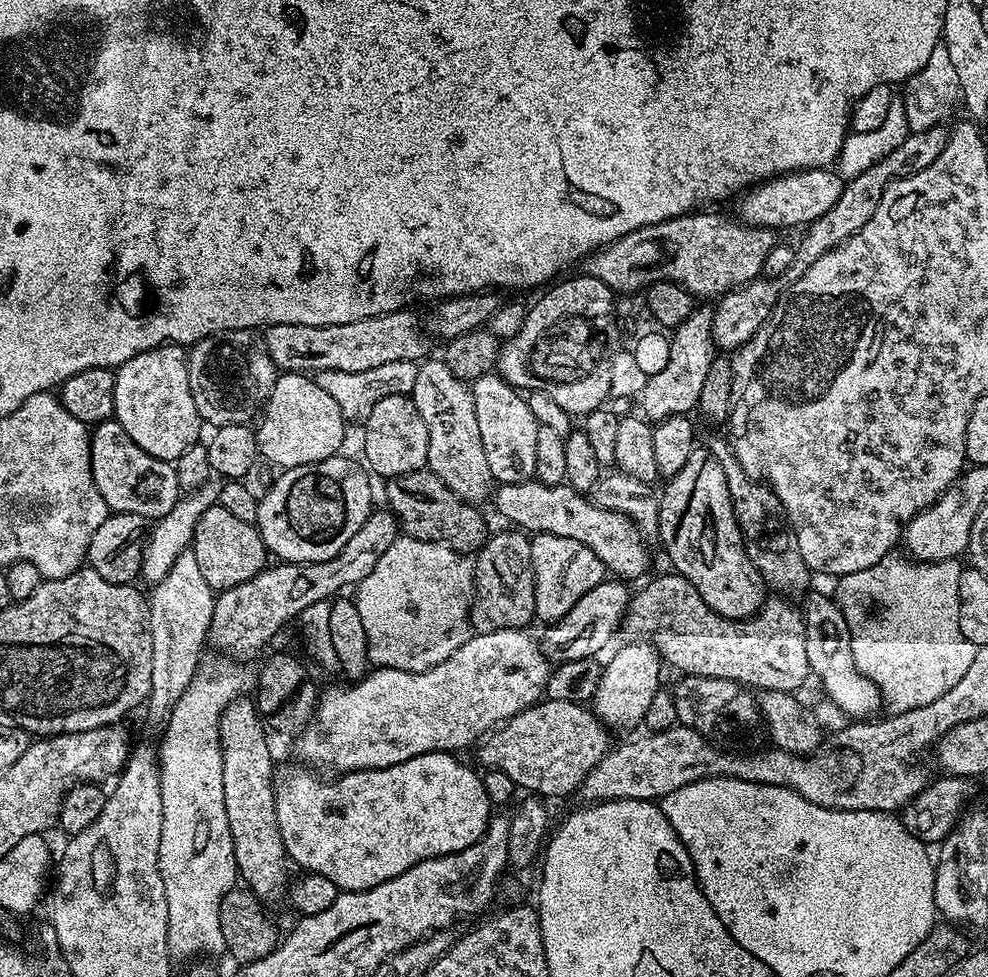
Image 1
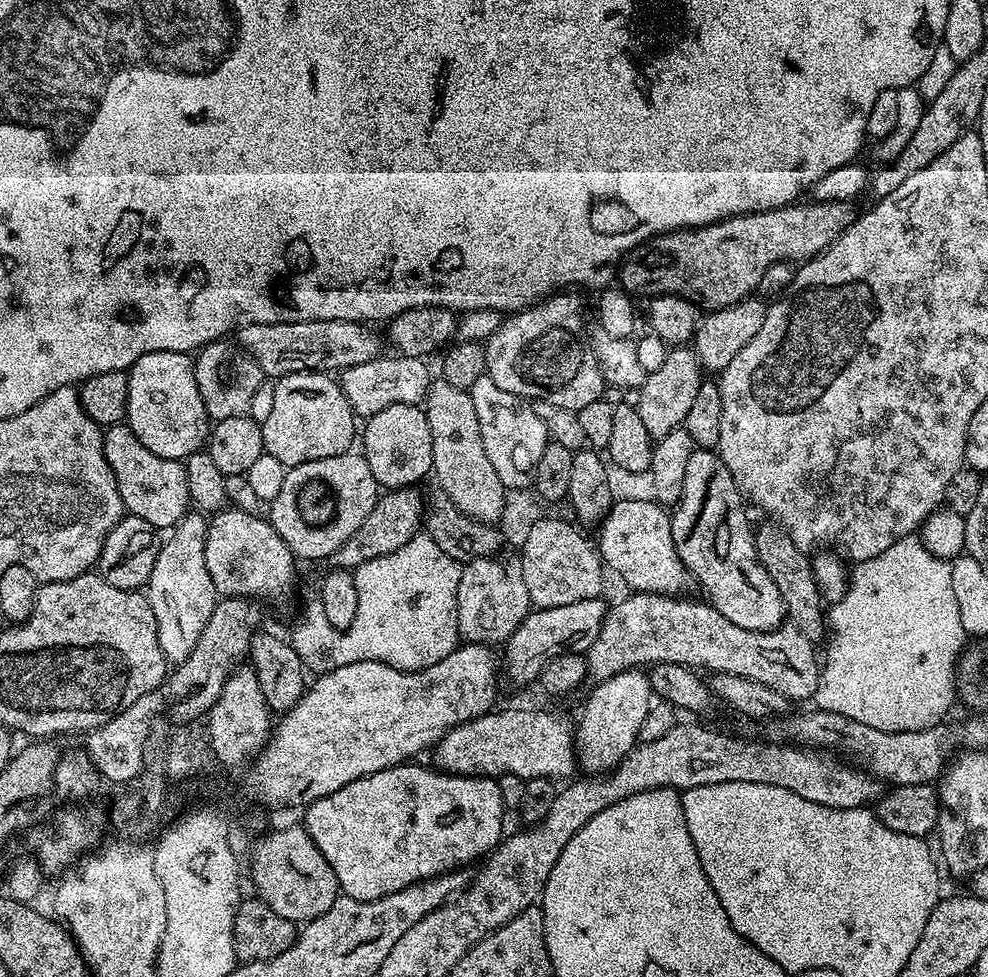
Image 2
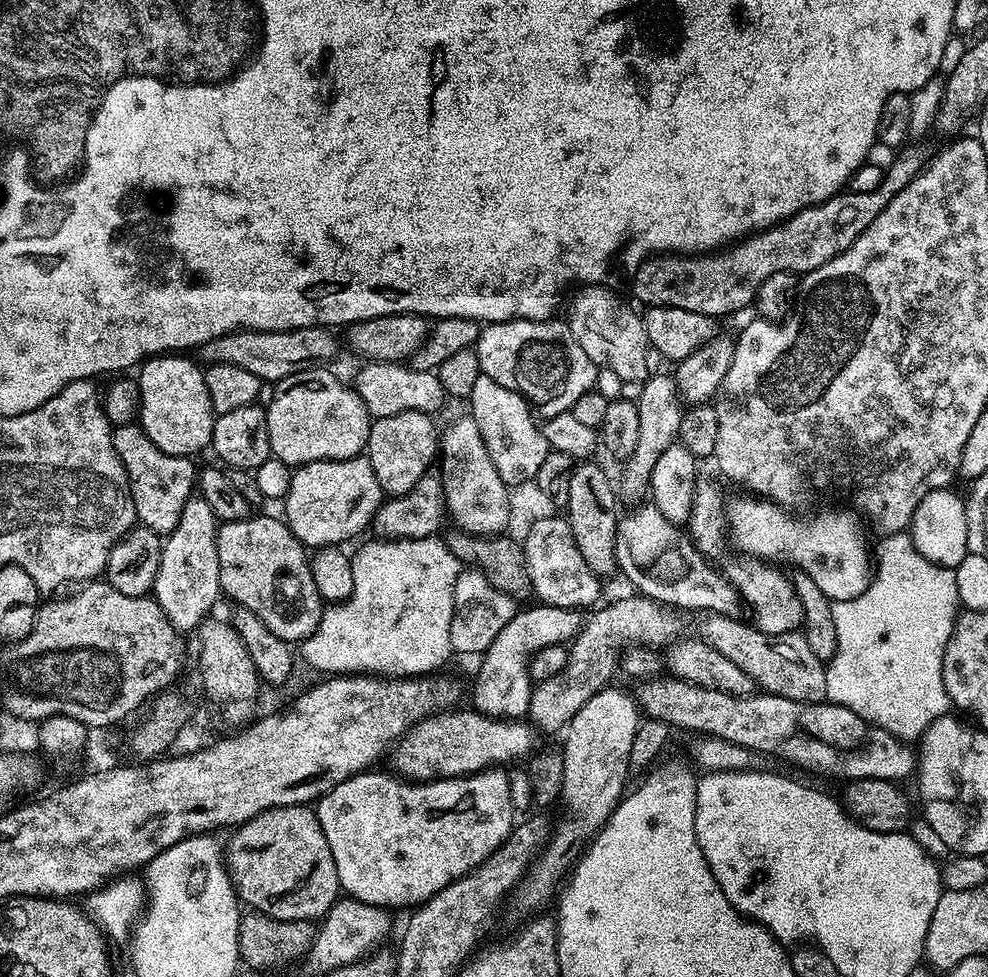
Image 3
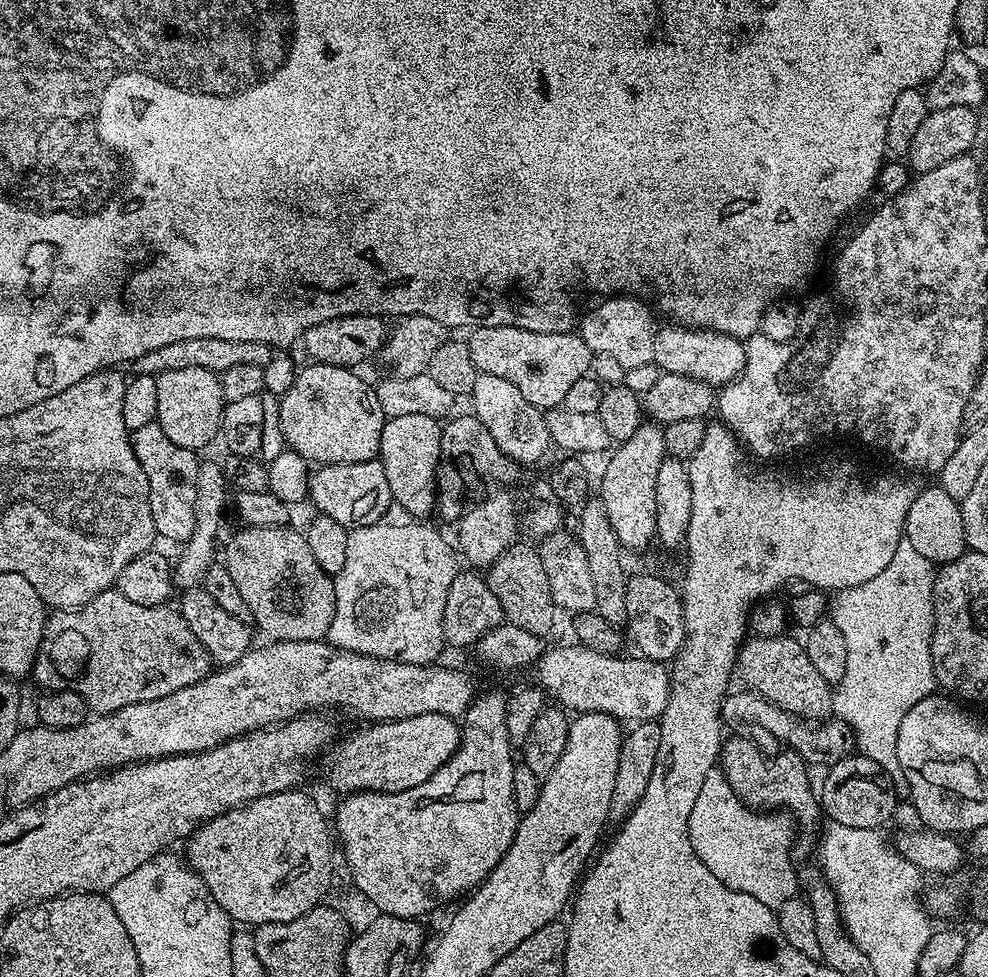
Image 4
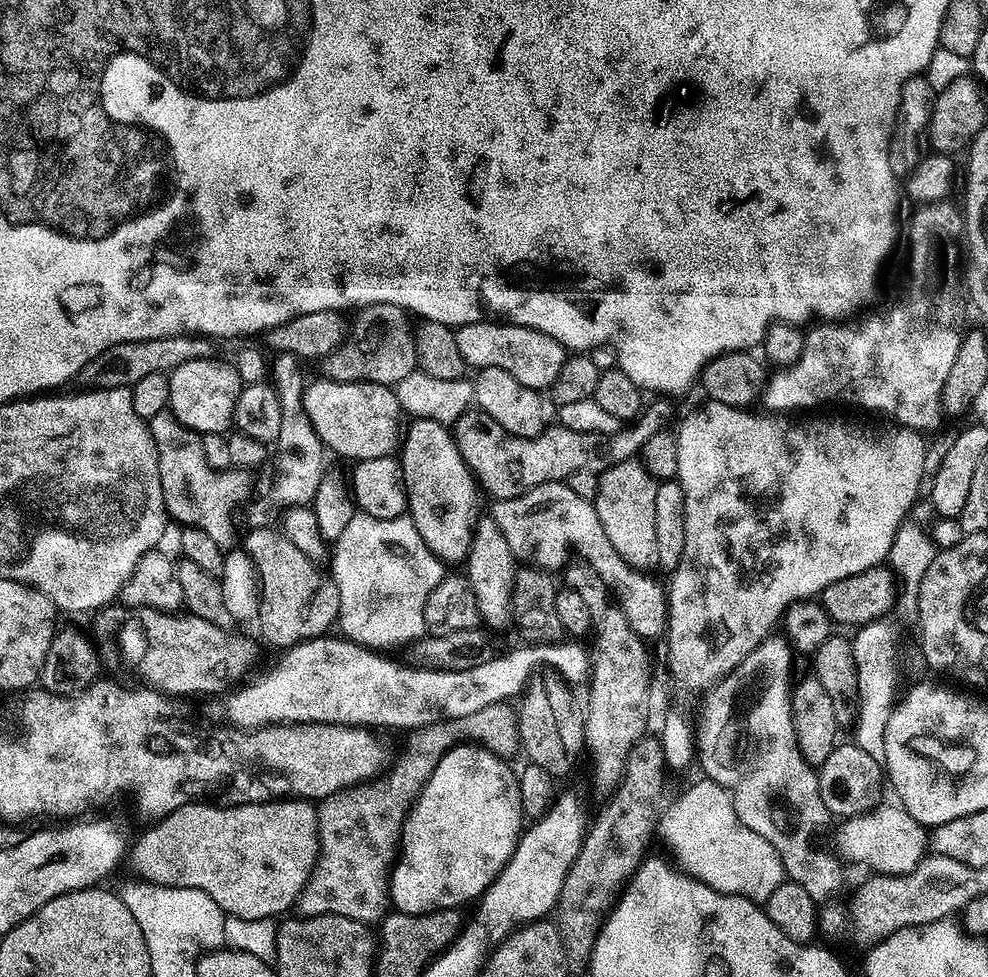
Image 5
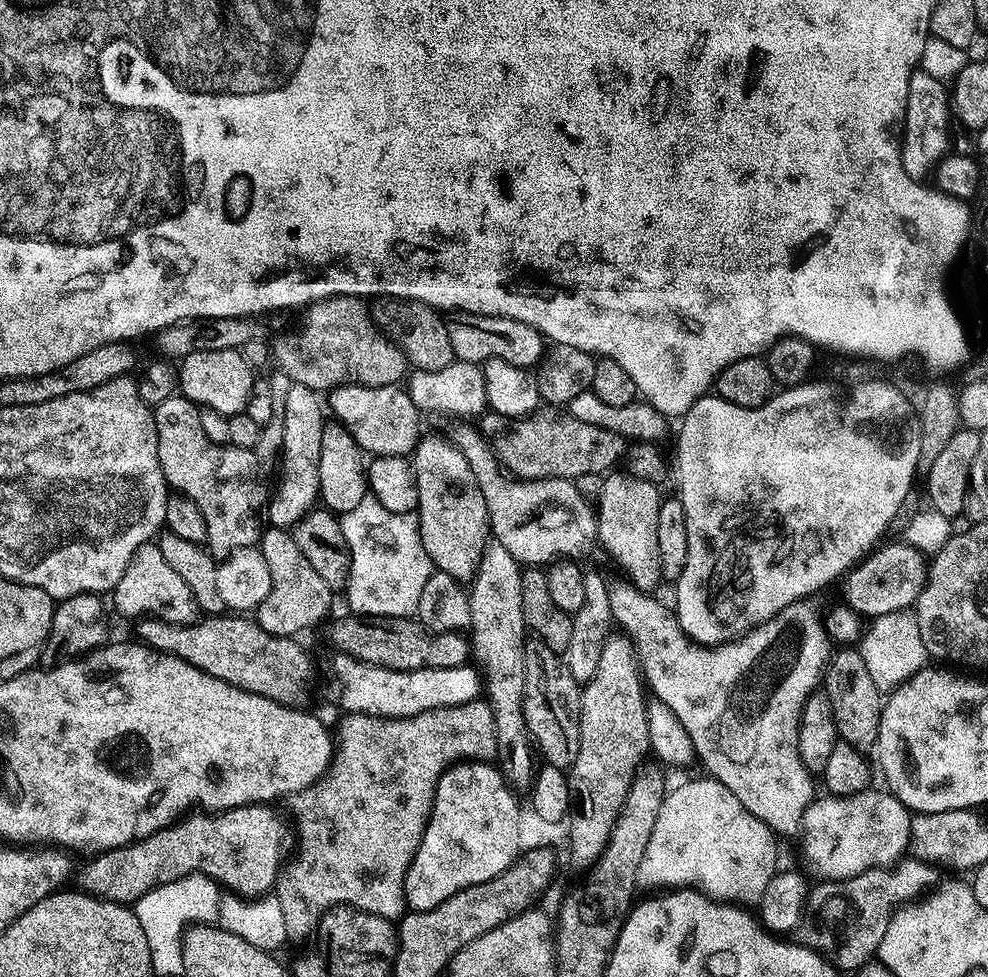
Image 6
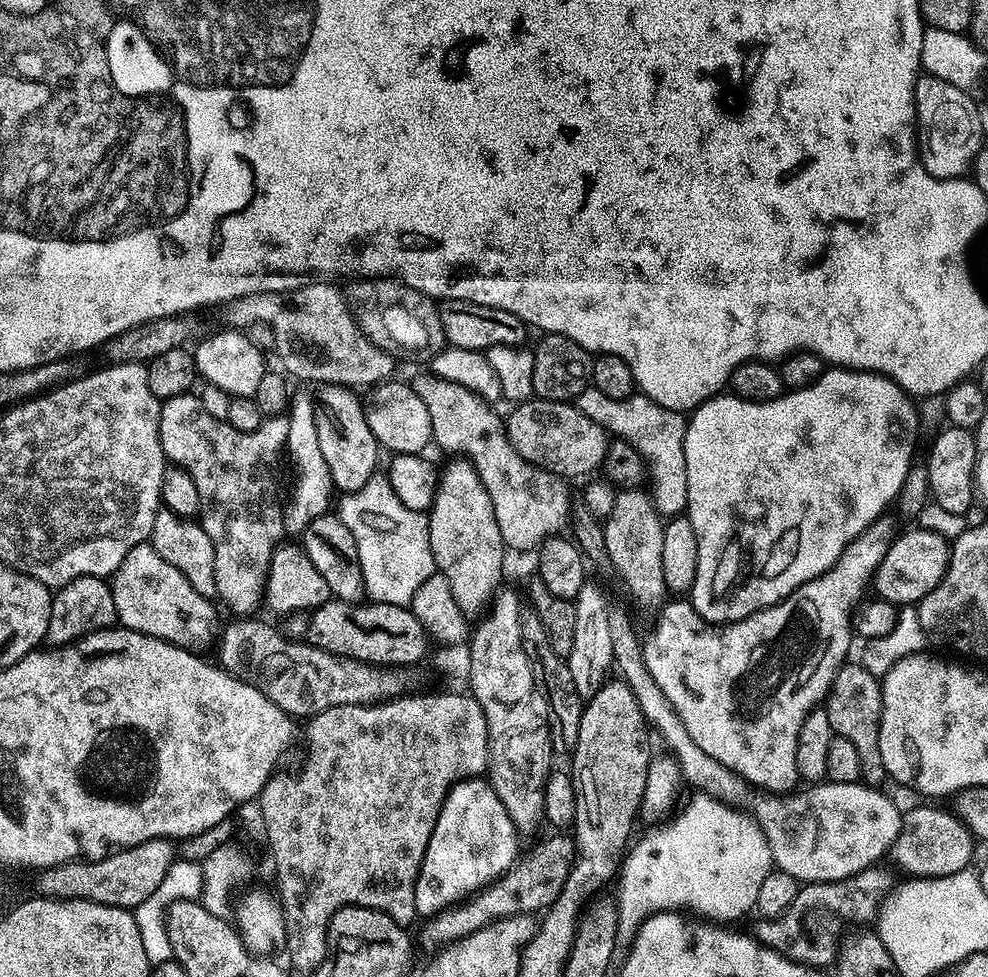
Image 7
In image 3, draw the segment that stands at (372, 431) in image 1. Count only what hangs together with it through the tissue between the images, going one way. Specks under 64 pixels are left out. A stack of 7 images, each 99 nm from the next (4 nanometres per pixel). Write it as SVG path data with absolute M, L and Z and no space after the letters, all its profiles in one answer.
M403 412L402 414L390 414L390 418L373 419L372 429L370 430L370 434L368 435L368 446L366 449L366 455L368 457L368 461L370 462L370 466L374 466L374 478L378 478L380 489L382 489L382 491L389 497L401 496L402 494L406 494L414 486L414 482L418 482L418 478L422 478L425 472L429 471L429 469L433 467L432 459L434 459L435 461L438 456L438 428L436 432L435 426L432 425L432 420L433 417L427 412Z

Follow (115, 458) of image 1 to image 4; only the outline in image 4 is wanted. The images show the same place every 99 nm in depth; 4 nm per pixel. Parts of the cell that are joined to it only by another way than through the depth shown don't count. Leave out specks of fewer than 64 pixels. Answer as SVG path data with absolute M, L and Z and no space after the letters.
M153 422L150 426L141 426L137 432L131 433L132 449L146 472L146 482L150 486L150 514L154 514L154 526L156 527L157 537L168 540L183 542L190 538L192 527L194 526L194 500L195 487L198 484L198 470L202 465L202 460L196 456L197 453L190 448L174 446L170 438L162 431L162 426Z

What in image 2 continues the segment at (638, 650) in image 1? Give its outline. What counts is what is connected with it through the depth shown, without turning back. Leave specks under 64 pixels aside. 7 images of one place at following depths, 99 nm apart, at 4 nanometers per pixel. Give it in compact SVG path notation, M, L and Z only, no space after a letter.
M629 670L614 674L614 678L601 680L595 685L596 689L588 696L584 704L584 713L580 716L580 724L575 725L574 739L576 742L576 763L588 774L607 774L622 762L626 753L636 747L642 730L642 718L646 718L649 708L654 703L654 693L647 675L640 670Z

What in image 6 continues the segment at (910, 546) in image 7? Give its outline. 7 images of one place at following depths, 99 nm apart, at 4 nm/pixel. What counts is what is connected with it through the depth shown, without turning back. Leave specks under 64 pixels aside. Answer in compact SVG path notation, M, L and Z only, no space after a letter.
M903 542L887 544L869 552L855 568L843 577L843 603L855 610L856 615L861 618L875 618L891 612L911 609L925 586L925 557Z

